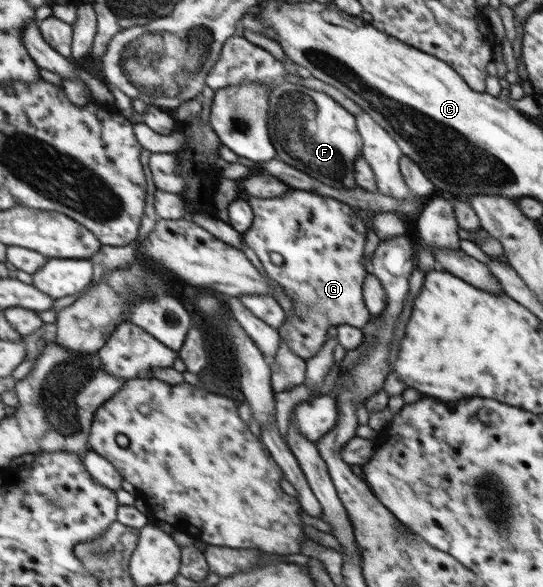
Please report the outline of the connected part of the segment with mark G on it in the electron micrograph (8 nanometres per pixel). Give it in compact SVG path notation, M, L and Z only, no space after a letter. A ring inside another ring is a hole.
M292 188L282 197L249 197L248 202L254 218L252 226L242 234L242 238L262 262L267 276L285 288L285 292L294 300L292 314L277 329L279 338L286 341L290 350L306 361L316 356L327 342L326 333L330 327L340 324L364 327L371 320L372 314L363 299L363 284L367 275L363 256L367 230L362 221L362 212L331 197ZM272 254L280 254L282 264L274 264Z

